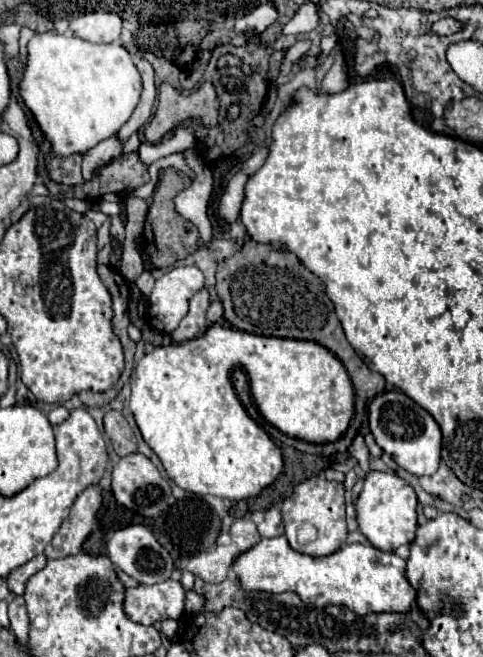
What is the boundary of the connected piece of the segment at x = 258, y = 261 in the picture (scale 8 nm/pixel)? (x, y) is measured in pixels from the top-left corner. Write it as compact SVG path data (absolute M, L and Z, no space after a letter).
M246 241L244 247L234 253L228 261L224 261L218 267L216 273L216 291L218 291L218 299L222 301L224 307L224 319L240 331L248 331L248 333L268 333L274 337L292 337L292 339L308 339L308 341L316 341L320 345L324 345L328 351L332 351L346 367L354 391L356 391L356 415L354 416L349 428L345 433L345 437L340 437L334 443L324 443L324 445L314 445L306 441L298 441L298 439L290 439L288 435L280 433L276 427L272 427L256 409L252 395L250 395L250 387L248 387L248 379L246 375L234 375L232 385L242 401L242 405L246 407L248 415L274 439L278 439L284 445L290 445L298 451L304 453L318 455L333 455L347 451L352 444L354 438L358 434L360 421L366 413L366 405L384 391L384 377L380 373L374 373L366 367L366 363L354 353L354 349L350 347L350 343L344 337L344 331L340 327L340 321L334 313L334 305L328 299L328 295L324 293L324 283L310 273L292 253L288 251L274 251L270 249L270 245L260 245L254 241Z

